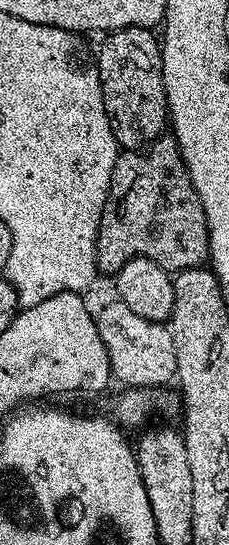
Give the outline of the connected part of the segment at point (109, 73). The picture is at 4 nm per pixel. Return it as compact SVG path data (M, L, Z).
M125 27L111 31L105 36L102 48L98 51L96 74L102 86L104 109L112 125L114 139L122 151L141 151L155 143L168 127L168 108L162 76L162 44L159 36L149 27Z

